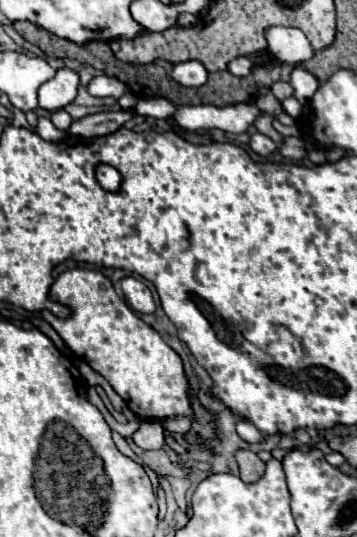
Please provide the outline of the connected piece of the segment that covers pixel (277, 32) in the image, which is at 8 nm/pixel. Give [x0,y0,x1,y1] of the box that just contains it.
[266,26,314,64]

